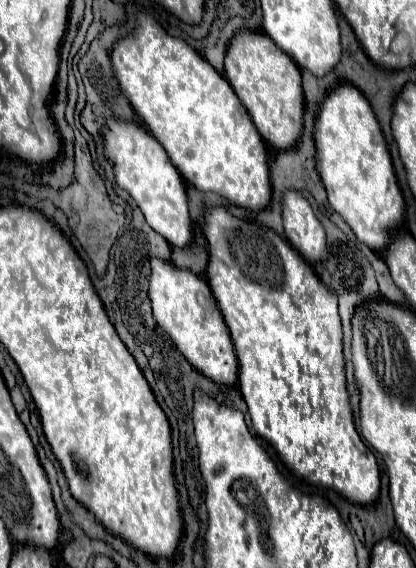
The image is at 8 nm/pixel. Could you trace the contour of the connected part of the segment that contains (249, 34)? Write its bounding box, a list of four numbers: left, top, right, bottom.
[225,30,303,150]

